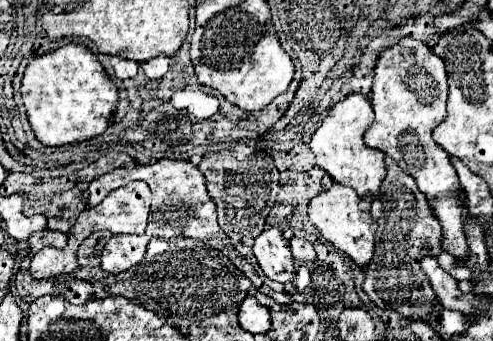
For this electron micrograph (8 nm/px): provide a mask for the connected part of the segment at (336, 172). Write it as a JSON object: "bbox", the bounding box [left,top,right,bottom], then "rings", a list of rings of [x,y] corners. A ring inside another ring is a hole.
{"bbox":[311,94,385,198],"rings":[[[349,94],[345,96],[325,118],[323,126],[317,128],[317,132],[311,136],[311,150],[315,154],[315,162],[319,168],[323,168],[333,182],[339,182],[343,186],[351,186],[361,198],[365,194],[379,196],[381,194],[381,182],[385,178],[385,154],[379,150],[371,150],[363,142],[363,134],[367,132],[367,126],[373,122],[373,108],[369,100],[361,94]]]}

